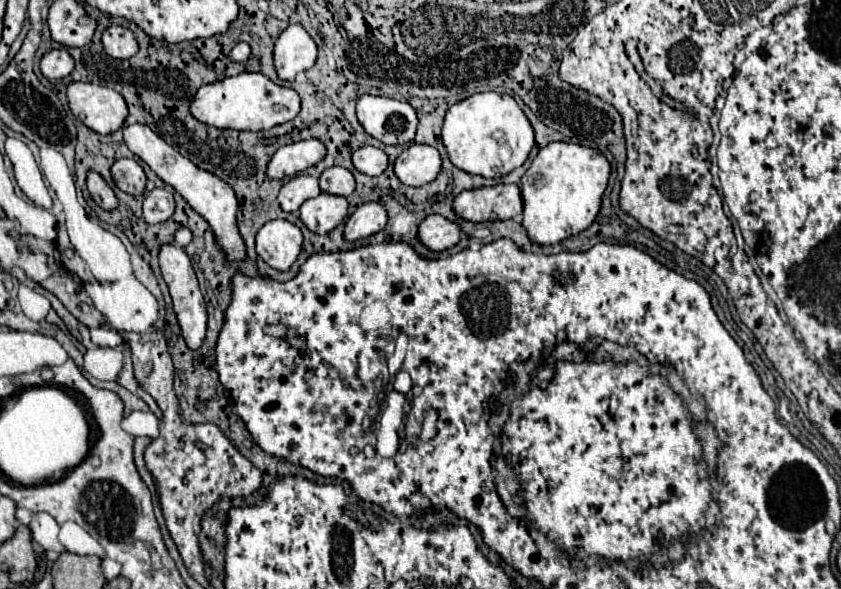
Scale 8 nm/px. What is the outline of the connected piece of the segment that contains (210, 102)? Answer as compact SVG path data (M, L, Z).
M242 72L216 84L202 86L190 104L192 116L208 126L260 132L292 120L300 112L300 96L292 88L270 82L264 74Z

